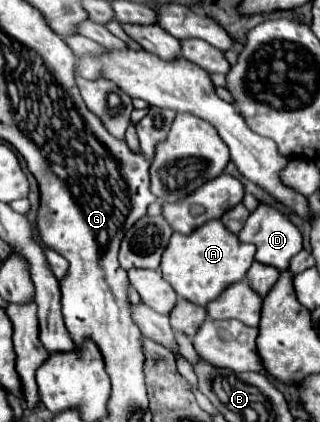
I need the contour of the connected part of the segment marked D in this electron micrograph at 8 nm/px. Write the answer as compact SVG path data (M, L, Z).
M259 204L259 208L255 212L251 212L251 216L247 218L245 226L241 228L241 232L237 236L241 242L249 242L249 244L257 246L257 254L255 254L257 262L275 266L281 272L285 272L289 268L291 258L303 248L301 232L297 230L297 226L287 216L283 216L277 208L271 208L267 204Z

